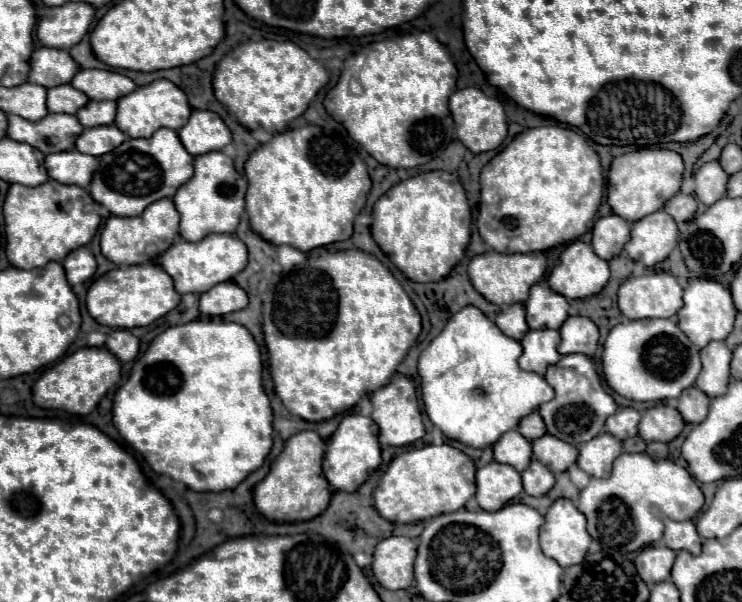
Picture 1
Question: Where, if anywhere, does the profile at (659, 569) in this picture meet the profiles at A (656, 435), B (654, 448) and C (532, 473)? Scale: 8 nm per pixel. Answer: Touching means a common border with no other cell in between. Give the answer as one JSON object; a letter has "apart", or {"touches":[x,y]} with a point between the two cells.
{"A":"apart","B":"apart","C":"apart"}

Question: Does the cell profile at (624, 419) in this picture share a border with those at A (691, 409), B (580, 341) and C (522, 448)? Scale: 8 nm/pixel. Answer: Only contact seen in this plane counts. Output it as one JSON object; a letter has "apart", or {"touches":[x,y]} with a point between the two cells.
{"A":"apart","B":"apart","C":"apart"}

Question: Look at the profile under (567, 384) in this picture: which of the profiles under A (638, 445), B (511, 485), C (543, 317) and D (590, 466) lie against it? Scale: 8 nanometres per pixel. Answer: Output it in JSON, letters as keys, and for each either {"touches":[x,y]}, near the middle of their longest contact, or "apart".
{"A":"apart","B":"apart","C":"apart","D":{"touches":[591,438]}}

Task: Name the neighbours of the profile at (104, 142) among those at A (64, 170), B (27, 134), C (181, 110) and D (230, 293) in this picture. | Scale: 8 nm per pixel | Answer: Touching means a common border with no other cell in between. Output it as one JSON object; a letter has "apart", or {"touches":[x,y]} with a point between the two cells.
{"A":{"touches":[85,153]},"B":{"touches":[77,138]},"C":{"touches":[120,129]},"D":"apart"}

